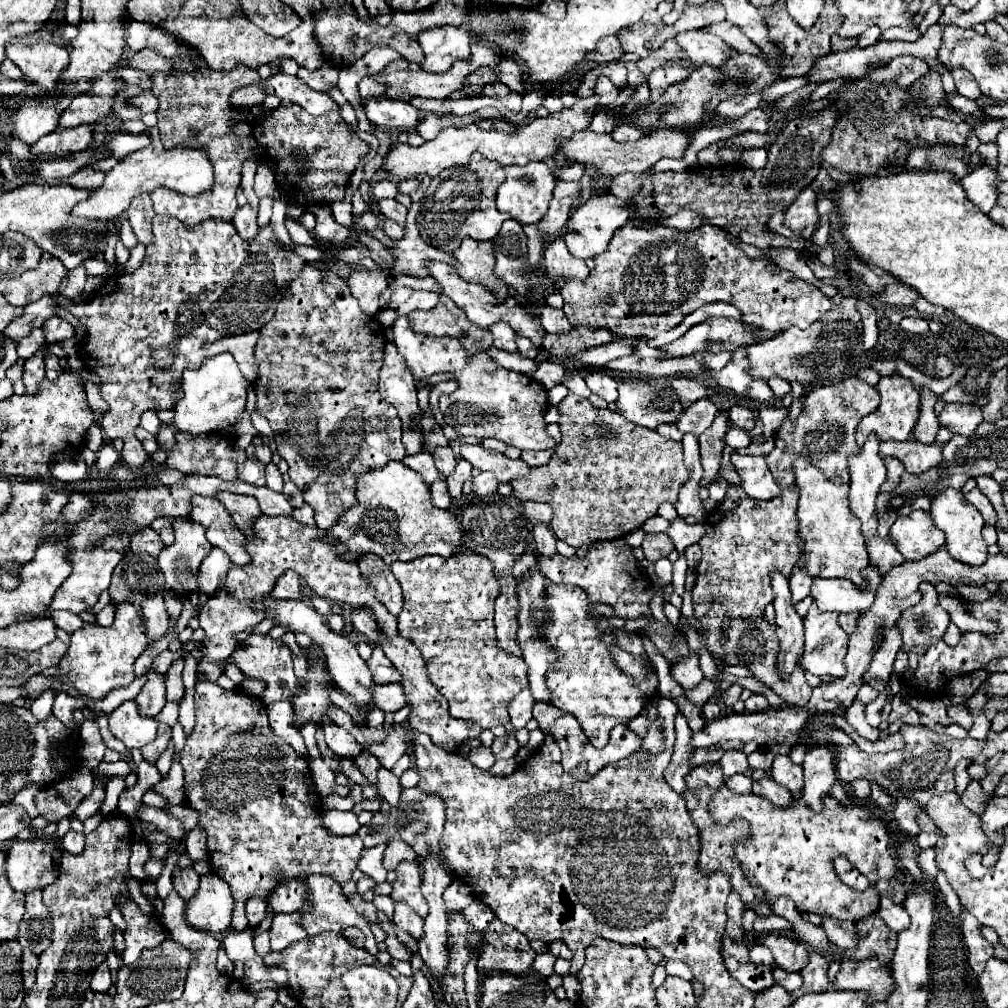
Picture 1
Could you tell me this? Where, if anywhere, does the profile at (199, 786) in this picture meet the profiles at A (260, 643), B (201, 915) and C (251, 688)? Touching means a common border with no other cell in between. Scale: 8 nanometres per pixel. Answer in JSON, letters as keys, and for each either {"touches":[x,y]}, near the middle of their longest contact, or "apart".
{"A":{"touches":[262,701]},"B":{"touches":[231,896]},"C":{"touches":[247,694]}}

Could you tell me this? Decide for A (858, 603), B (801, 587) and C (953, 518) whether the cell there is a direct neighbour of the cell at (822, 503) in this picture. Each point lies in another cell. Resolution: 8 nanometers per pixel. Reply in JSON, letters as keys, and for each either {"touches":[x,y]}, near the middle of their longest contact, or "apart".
{"A":{"touches":[849,579]},"B":{"touches":[805,569]},"C":"apart"}

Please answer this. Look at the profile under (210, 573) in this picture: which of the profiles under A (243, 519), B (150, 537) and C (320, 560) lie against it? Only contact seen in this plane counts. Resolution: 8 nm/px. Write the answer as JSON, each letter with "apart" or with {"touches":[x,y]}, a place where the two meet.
{"A":"apart","B":"apart","C":{"touches":[223,582]}}

